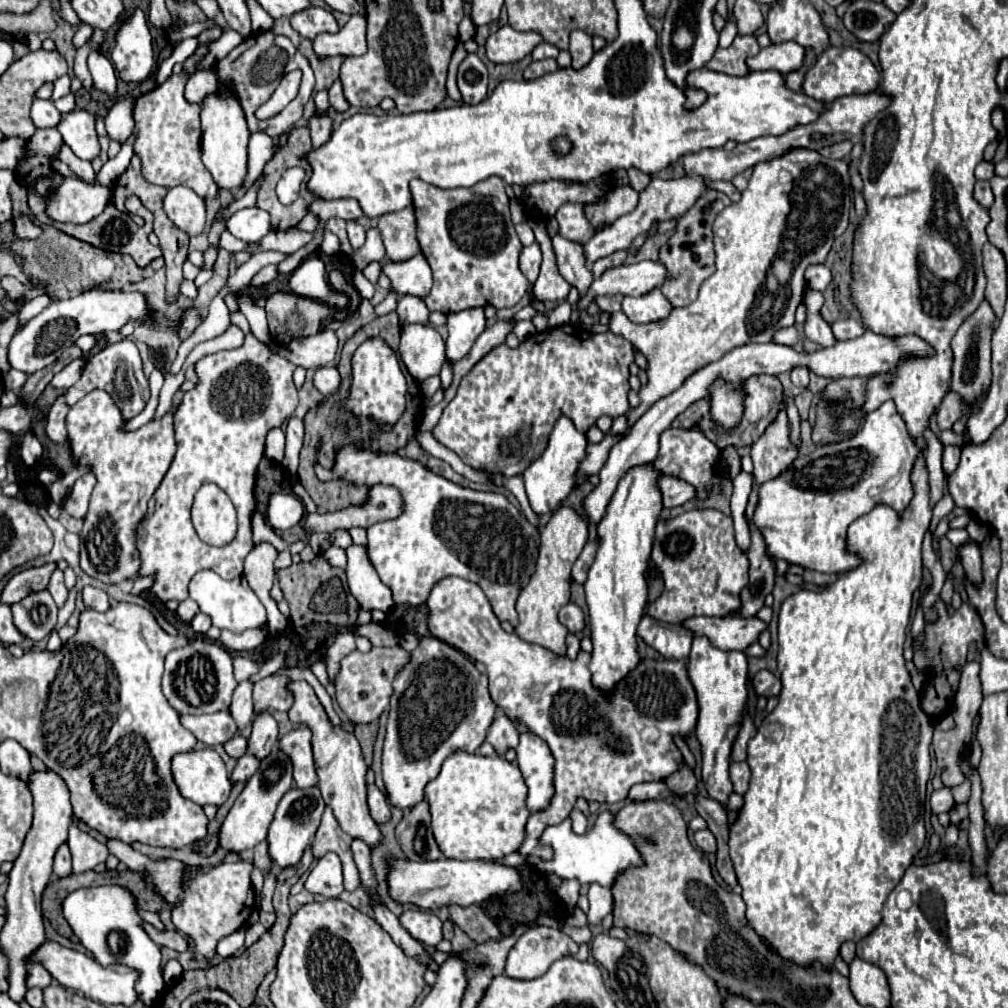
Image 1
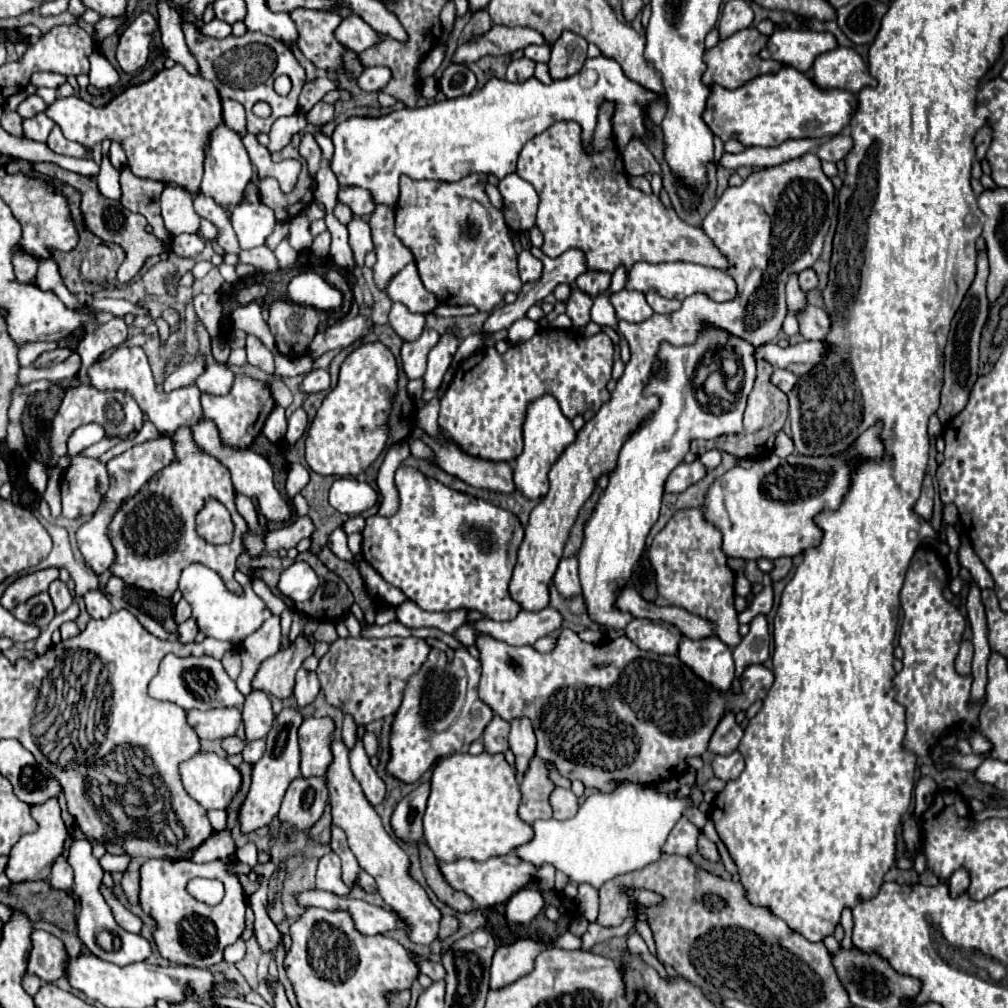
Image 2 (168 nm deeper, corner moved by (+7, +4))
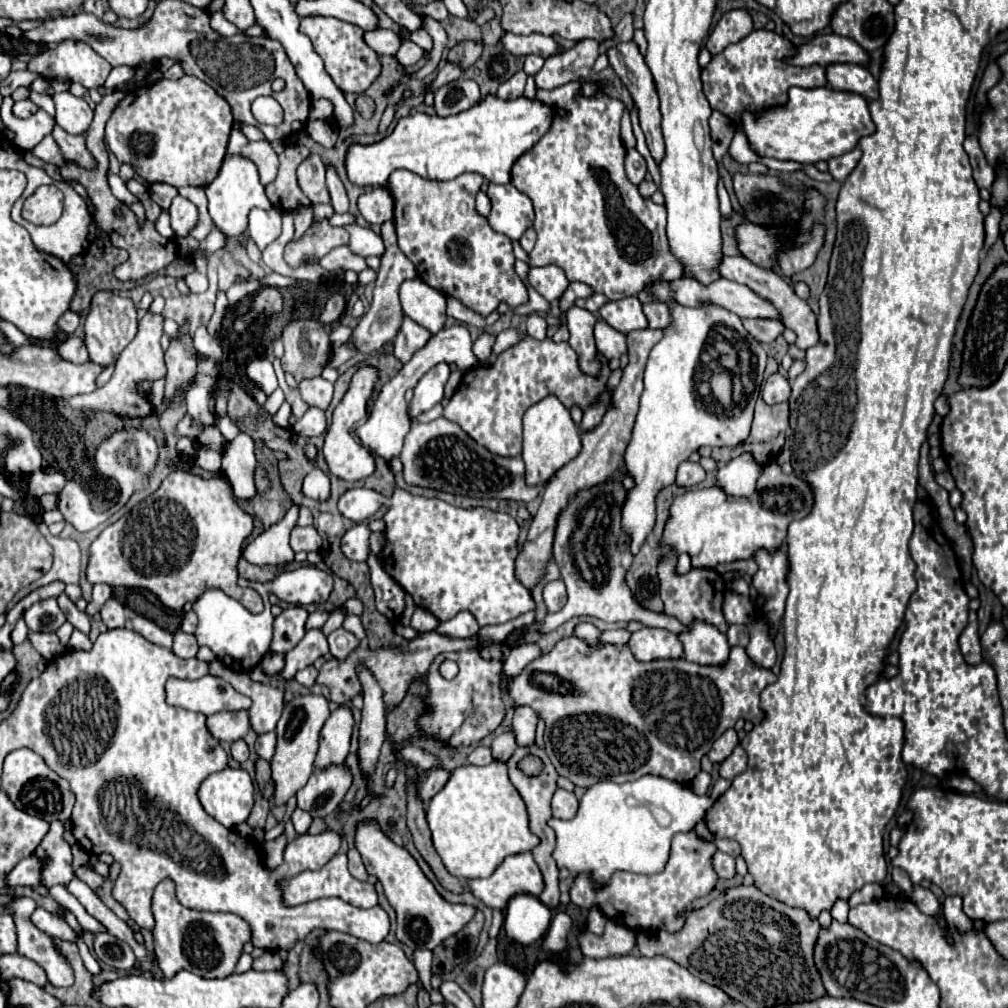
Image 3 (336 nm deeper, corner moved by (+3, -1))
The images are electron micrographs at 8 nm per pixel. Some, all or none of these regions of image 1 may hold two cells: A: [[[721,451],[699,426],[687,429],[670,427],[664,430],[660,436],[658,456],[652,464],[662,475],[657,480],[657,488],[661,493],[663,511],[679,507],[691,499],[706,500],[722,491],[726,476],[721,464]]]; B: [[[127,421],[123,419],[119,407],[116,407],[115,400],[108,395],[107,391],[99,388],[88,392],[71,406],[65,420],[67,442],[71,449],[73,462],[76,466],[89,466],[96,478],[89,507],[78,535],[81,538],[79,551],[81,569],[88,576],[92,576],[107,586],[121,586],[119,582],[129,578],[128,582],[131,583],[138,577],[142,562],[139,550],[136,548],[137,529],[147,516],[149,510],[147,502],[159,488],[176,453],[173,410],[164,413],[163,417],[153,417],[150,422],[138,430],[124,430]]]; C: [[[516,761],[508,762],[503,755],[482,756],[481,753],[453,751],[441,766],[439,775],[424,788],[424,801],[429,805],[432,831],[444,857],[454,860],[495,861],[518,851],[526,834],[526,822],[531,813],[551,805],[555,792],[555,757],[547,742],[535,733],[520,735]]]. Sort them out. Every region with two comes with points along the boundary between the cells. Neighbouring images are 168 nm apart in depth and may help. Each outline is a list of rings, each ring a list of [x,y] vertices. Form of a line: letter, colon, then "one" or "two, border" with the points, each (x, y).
A: two, border (662, 475), (677, 476), (685, 480), (694, 489), (696, 498)
B: one
C: two, border (515, 762), (527, 786), (525, 804), (532, 812)

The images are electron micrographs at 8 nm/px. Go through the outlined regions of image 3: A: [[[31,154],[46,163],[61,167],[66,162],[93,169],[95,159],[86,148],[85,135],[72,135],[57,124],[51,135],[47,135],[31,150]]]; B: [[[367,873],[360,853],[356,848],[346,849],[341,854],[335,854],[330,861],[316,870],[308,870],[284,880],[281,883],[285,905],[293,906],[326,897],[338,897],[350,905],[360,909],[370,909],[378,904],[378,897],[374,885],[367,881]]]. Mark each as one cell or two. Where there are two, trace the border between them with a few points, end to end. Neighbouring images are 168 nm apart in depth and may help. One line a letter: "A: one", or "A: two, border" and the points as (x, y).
A: two, border (51, 133), (61, 155), (67, 161)
B: two, border (345, 851), (348, 871), (355, 878), (366, 881)

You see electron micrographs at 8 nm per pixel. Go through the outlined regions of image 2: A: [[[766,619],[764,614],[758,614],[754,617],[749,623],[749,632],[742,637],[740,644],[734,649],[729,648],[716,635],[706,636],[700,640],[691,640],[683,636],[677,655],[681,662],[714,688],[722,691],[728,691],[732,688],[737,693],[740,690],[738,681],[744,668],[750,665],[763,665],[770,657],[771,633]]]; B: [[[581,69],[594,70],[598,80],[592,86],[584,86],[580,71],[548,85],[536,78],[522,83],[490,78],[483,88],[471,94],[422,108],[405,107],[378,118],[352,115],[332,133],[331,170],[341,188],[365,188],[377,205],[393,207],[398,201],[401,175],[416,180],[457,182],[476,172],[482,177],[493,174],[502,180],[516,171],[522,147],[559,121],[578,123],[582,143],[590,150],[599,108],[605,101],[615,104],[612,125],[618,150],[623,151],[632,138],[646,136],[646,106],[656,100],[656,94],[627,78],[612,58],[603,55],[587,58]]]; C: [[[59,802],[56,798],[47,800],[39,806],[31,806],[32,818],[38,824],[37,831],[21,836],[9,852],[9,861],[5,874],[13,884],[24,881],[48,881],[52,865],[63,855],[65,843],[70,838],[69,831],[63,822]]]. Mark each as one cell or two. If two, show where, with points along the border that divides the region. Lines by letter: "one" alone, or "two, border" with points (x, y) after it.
A: two, border (733, 649), (734, 681), (732, 687)
B: one
C: one

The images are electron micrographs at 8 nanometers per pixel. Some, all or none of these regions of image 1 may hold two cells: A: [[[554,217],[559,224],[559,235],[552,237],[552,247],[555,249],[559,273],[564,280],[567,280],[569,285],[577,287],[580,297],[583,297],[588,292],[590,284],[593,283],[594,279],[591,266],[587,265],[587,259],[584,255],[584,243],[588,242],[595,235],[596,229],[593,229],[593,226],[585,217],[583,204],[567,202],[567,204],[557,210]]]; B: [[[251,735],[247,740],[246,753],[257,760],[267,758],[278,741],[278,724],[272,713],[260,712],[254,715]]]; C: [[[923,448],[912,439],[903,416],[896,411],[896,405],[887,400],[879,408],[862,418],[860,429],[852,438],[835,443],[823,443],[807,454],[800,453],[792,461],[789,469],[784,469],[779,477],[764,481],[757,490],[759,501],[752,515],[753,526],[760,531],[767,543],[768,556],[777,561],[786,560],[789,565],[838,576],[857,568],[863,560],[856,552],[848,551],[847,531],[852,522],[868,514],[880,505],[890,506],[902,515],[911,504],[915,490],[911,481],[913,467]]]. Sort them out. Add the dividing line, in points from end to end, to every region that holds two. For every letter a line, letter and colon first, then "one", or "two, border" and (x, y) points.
A: two, border (559, 235), (571, 239), (583, 243)
B: one
C: one

